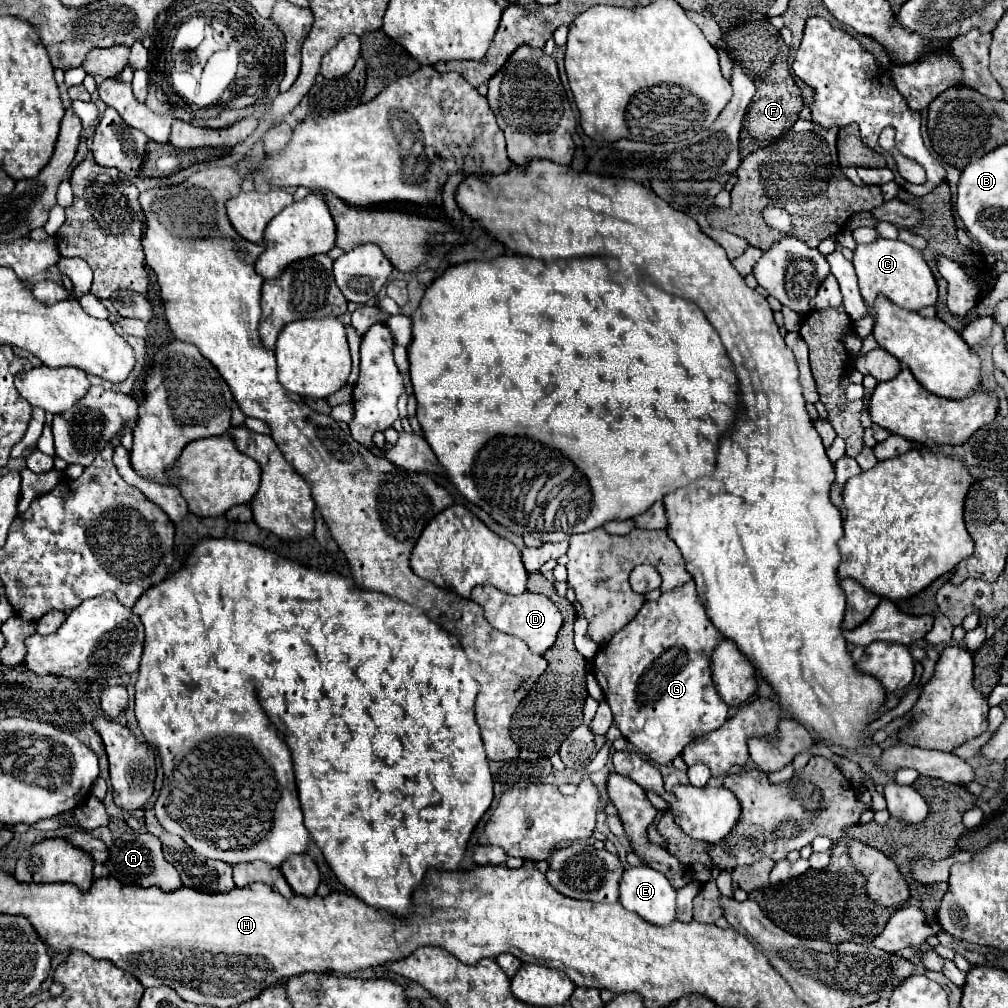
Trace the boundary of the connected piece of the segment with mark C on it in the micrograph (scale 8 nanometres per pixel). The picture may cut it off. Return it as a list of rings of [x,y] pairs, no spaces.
[[[876,239],[868,245],[858,245],[854,251],[854,267],[858,275],[858,285],[864,301],[870,305],[878,293],[886,295],[892,303],[908,309],[918,311],[922,307],[934,305],[938,299],[938,285],[936,279],[924,261],[920,249],[900,241],[900,239]]]

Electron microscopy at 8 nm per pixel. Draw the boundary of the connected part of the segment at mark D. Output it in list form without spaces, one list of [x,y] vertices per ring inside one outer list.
[[[478,585],[472,591],[470,599],[482,605],[490,625],[494,625],[502,633],[520,637],[528,645],[530,651],[542,655],[546,649],[550,649],[556,643],[556,635],[562,627],[562,613],[546,595],[532,593],[532,591],[524,591],[522,595],[508,595],[508,593],[498,591],[492,585]]]

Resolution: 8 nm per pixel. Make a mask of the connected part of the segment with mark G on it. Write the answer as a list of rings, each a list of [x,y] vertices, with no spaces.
[[[688,581],[674,591],[666,591],[658,601],[646,601],[638,615],[620,629],[592,663],[592,673],[600,683],[604,697],[612,709],[614,725],[622,731],[640,755],[654,765],[670,765],[682,749],[704,733],[720,729],[728,719],[728,705],[720,699],[710,677],[710,655],[718,641],[724,637],[710,625],[706,611],[698,599],[694,581]]]

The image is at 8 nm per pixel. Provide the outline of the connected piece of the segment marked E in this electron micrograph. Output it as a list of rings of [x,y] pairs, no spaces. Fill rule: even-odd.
[[[626,865],[620,881],[620,903],[658,927],[676,921],[676,889],[648,865]]]

